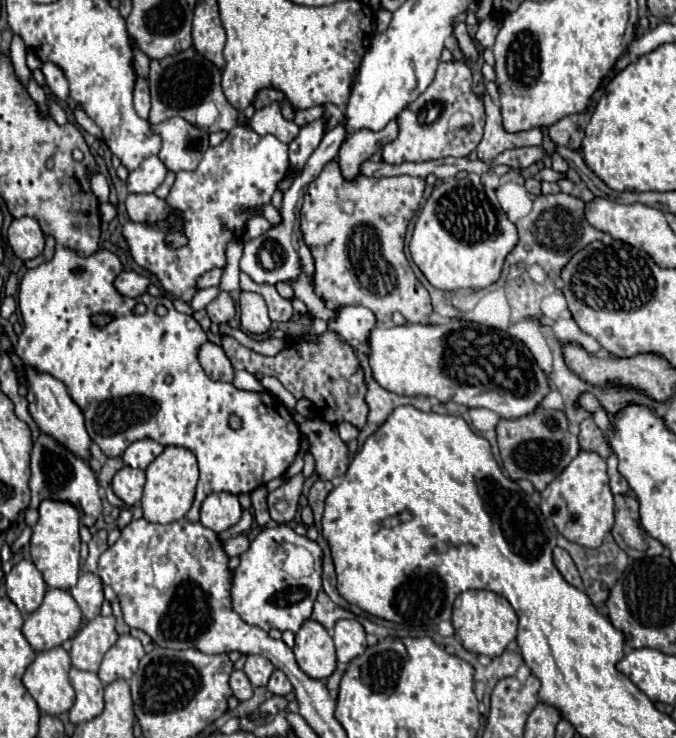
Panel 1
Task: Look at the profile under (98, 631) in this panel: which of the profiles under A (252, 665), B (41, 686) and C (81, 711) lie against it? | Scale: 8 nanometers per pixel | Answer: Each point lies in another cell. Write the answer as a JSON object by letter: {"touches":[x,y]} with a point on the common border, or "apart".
{"A":"apart","B":{"touches":[69,657]},"C":{"touches":[84,669]}}

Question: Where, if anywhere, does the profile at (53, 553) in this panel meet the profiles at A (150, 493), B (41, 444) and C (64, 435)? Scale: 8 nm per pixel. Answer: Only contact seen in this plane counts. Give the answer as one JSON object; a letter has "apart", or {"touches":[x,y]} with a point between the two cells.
{"A":"apart","B":{"touches":[63,501]},"C":"apart"}

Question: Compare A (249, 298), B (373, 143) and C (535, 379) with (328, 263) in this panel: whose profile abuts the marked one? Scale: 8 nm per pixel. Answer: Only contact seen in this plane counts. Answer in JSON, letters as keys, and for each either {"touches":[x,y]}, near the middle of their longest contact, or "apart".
{"A":"apart","B":{"touches":[343,176]},"C":{"touches":[418,323]}}

